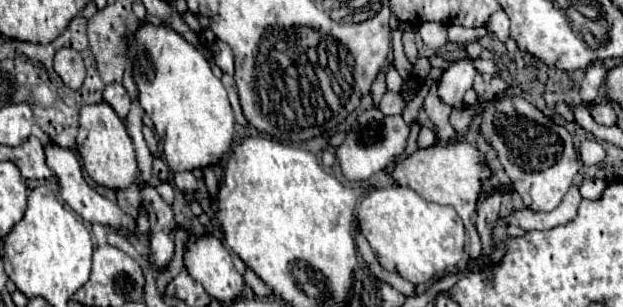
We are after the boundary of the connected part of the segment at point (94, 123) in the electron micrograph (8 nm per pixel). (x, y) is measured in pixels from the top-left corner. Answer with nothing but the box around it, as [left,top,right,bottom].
[76,103,138,189]

